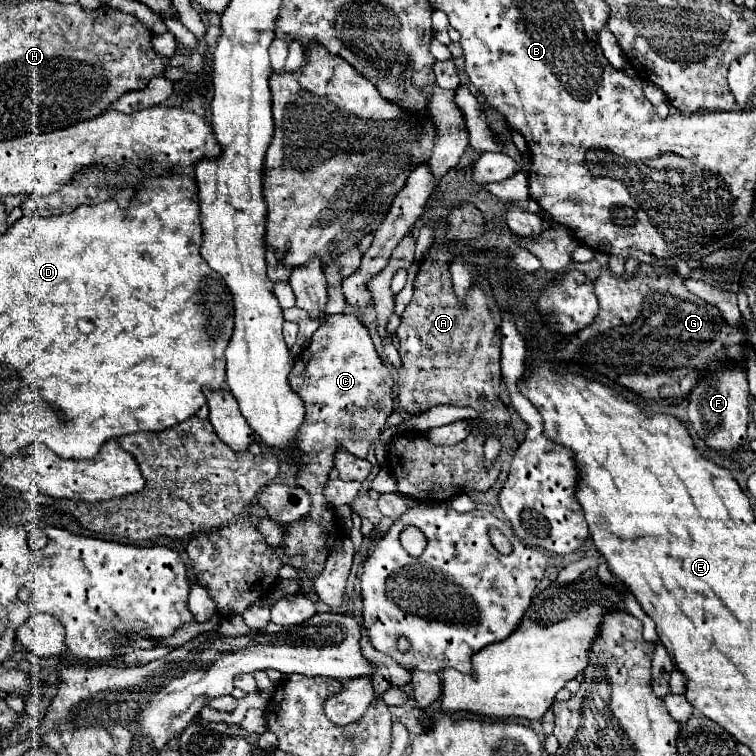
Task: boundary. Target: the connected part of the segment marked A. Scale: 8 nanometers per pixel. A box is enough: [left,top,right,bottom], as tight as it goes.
[396,204,510,426]

